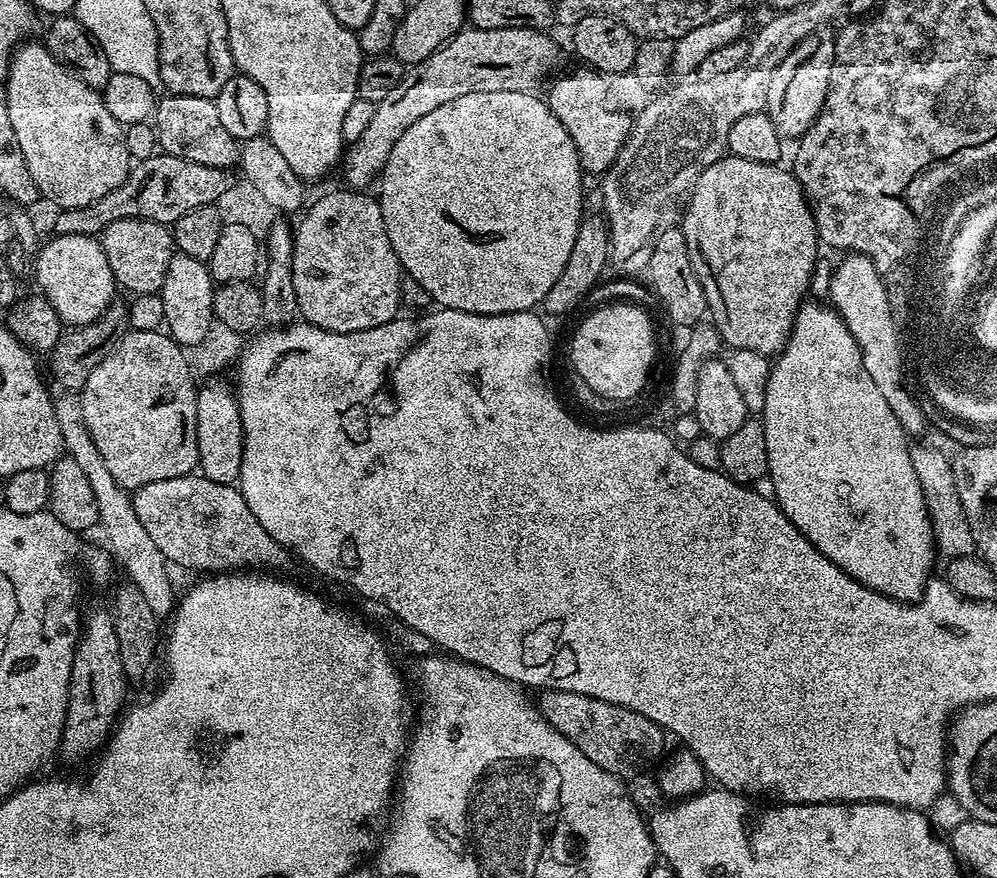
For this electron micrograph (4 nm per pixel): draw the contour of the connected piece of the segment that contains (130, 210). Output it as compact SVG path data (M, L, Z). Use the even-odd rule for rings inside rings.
M169 152L135 161L128 169L128 176L110 194L102 194L98 202L90 206L65 208L58 214L55 235L82 234L99 237L112 222L119 219L148 219L162 225L171 226L182 214L198 210L198 206L215 204L226 190L230 189L234 176L227 168L202 166L202 162L190 162L181 156L171 156Z

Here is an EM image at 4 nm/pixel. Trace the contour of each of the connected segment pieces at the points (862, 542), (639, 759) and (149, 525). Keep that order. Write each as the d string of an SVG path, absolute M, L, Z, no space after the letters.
M805 302L798 310L792 332L788 336L788 345L775 357L766 386L766 406L762 413L762 423L766 434L766 454L768 455L767 476L774 482L775 502L784 511L786 518L790 518L792 525L847 576L854 578L862 586L873 588L874 591L895 600L905 602L918 600L933 575L932 563L938 560L938 552L928 507L922 494L922 486L918 486L918 474L914 474L910 440L902 430L898 418L894 418L890 406L886 406L886 398L882 398L882 393L878 391L878 386L874 386L870 374L866 374L866 366L862 362L862 350L858 350L858 342L854 342L854 334L850 334L839 312L827 303L824 304Z
M543 689L537 696L536 705L543 719L608 773L621 778L636 776L663 757L664 730L637 711L572 691Z
M195 472L178 478L147 483L146 486L135 489L131 497L140 523L171 565L196 570L200 572L198 574L223 574L242 569L260 570L263 569L262 566L270 564L273 571L280 572L291 558L289 551L266 533L258 518L251 513L239 487L235 485L211 482Z

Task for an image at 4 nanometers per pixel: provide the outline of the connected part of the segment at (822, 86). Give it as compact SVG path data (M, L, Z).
M821 30L802 38L794 46L794 50L786 54L778 70L774 70L774 78L770 78L770 94L766 111L781 137L799 138L816 123L818 114L826 102L826 90L835 57L836 36L828 33L828 30Z

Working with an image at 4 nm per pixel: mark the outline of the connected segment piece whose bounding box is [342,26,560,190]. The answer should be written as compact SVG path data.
M471 26L461 28L460 32L450 37L437 52L430 54L430 58L411 65L405 71L402 82L398 82L398 86L394 86L394 90L390 90L390 94L386 94L386 98L382 98L382 102L376 104L374 119L370 121L368 129L362 134L362 138L347 145L342 157L344 180L348 183L345 185L352 190L367 189L369 187L367 184L371 180L373 183L378 174L384 171L384 163L386 158L390 158L390 150L394 150L394 142L398 142L398 138L402 138L402 134L410 130L414 122L418 122L418 118L426 118L426 114L438 110L438 106L446 102L454 102L454 98L462 98L462 94L532 92L540 83L543 85L557 71L555 68L560 64L560 48L548 35L547 31L538 28L507 28L506 30L482 30Z

